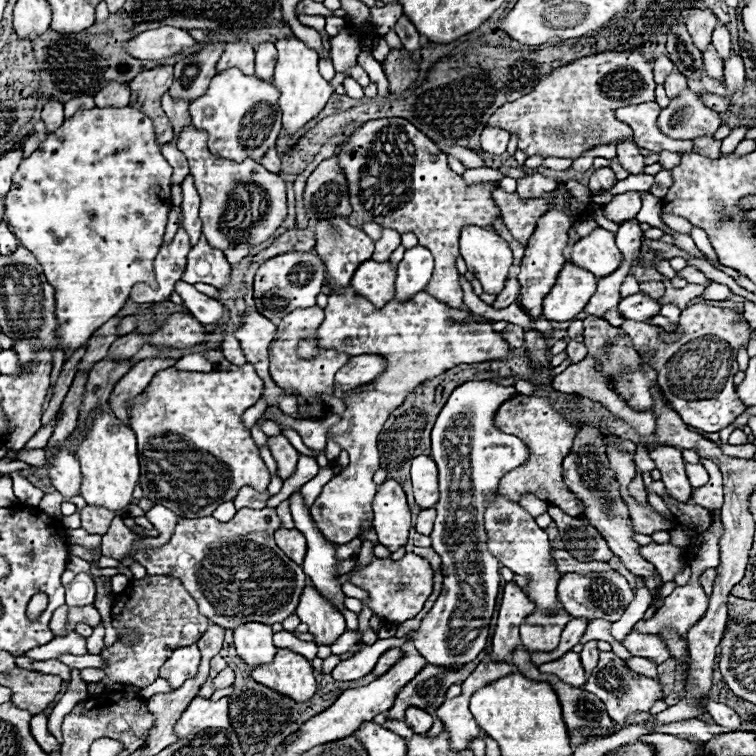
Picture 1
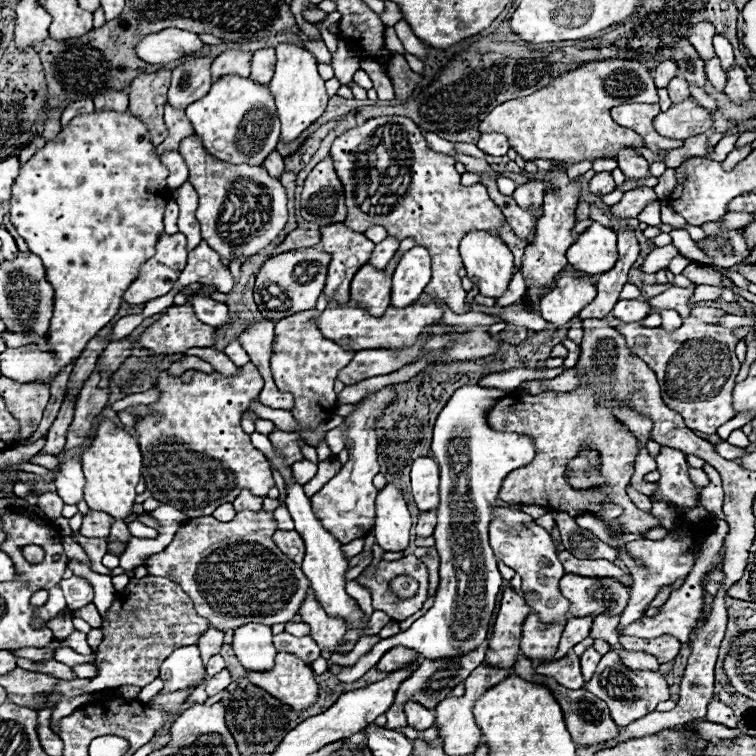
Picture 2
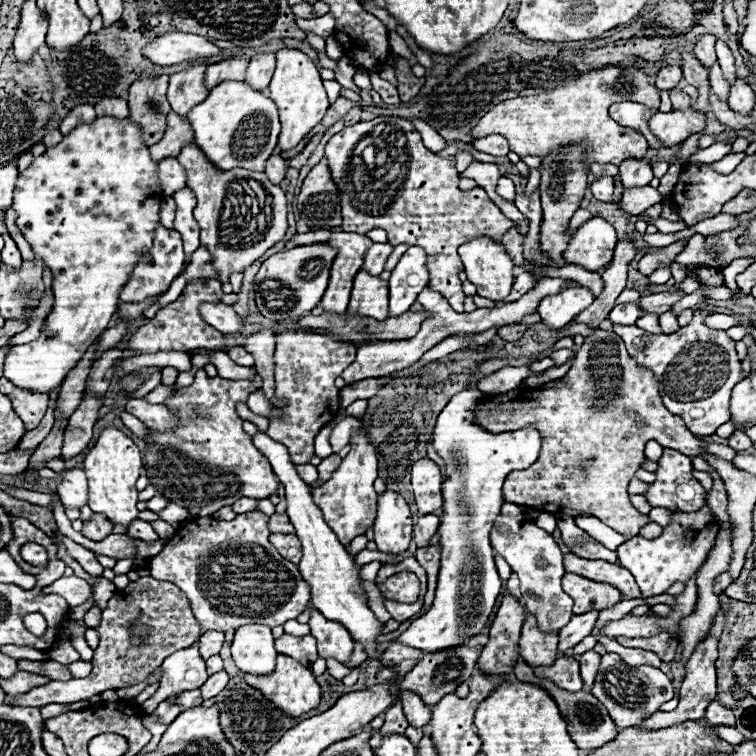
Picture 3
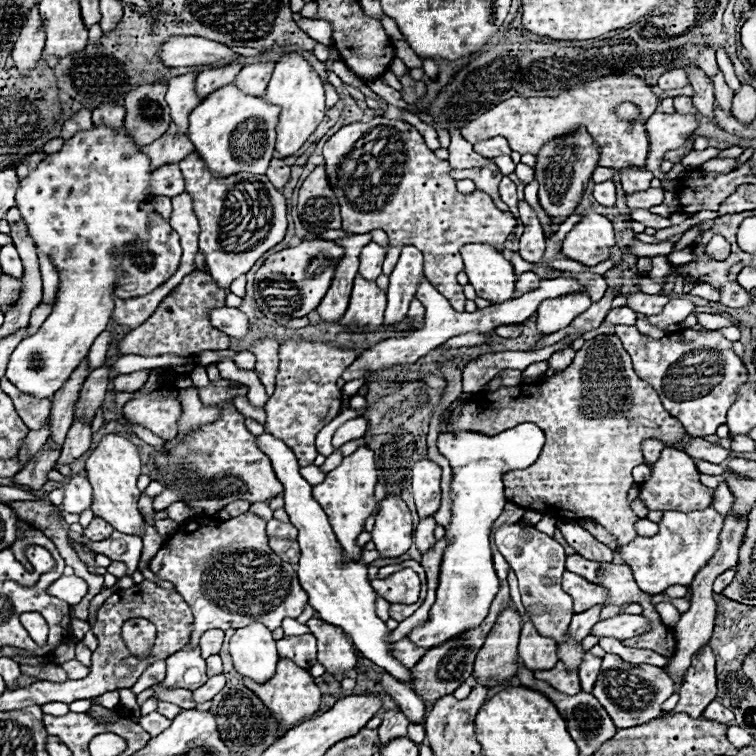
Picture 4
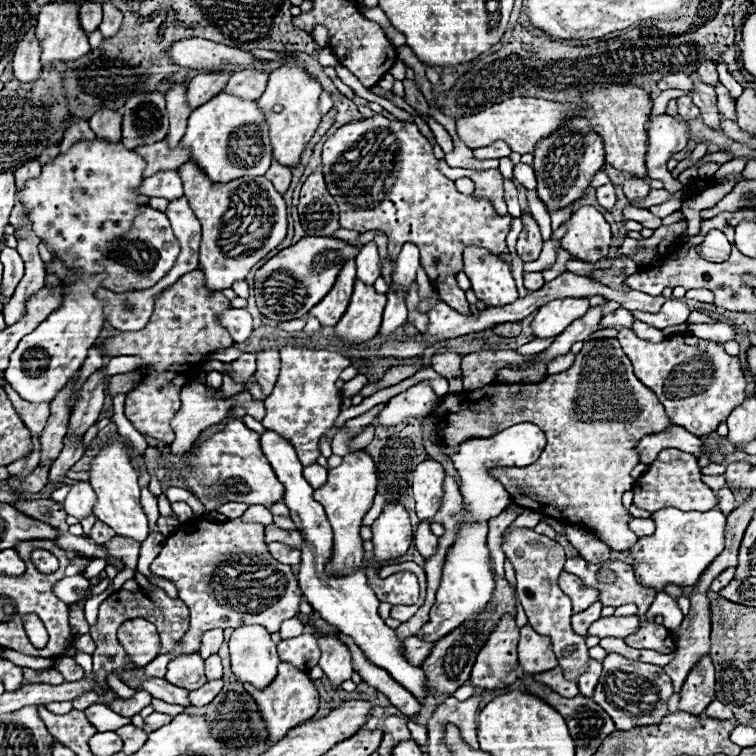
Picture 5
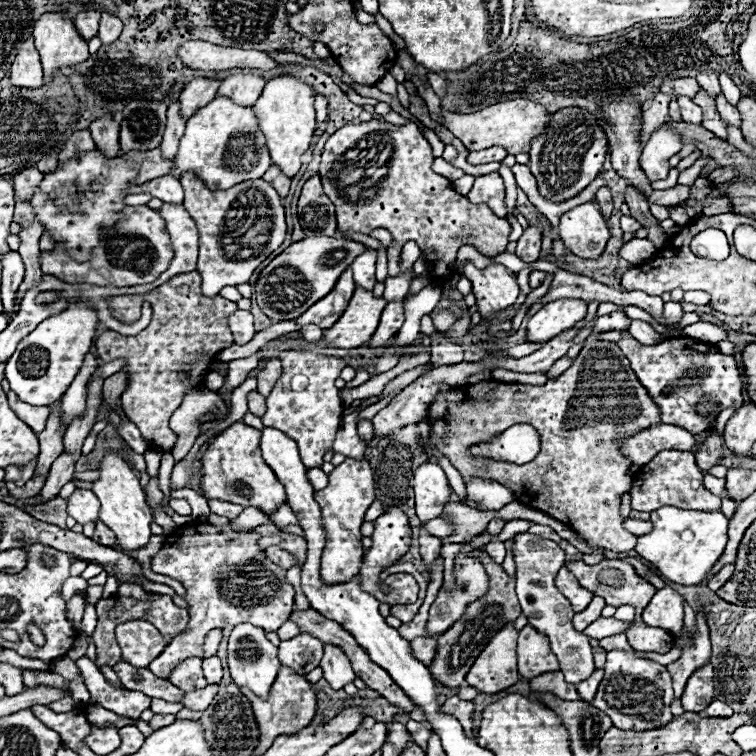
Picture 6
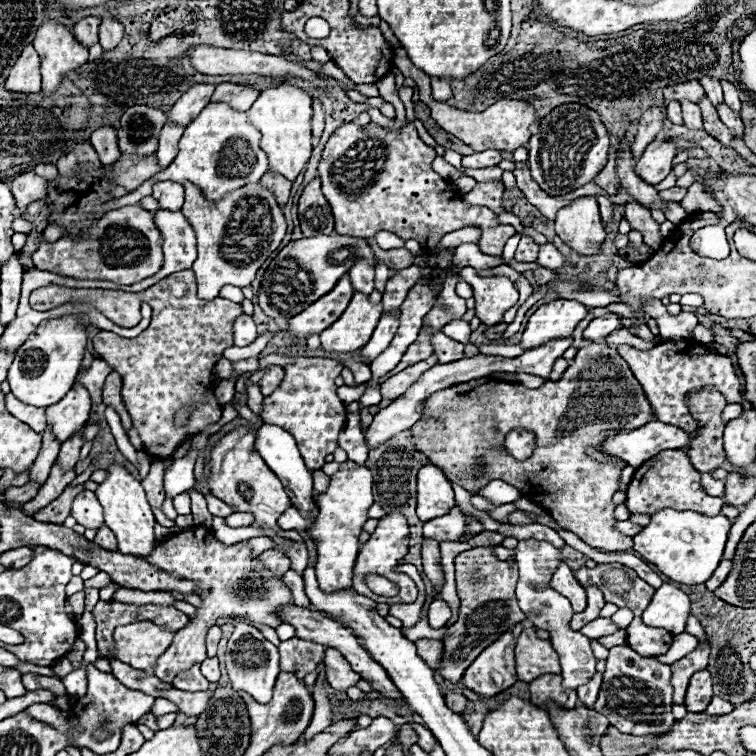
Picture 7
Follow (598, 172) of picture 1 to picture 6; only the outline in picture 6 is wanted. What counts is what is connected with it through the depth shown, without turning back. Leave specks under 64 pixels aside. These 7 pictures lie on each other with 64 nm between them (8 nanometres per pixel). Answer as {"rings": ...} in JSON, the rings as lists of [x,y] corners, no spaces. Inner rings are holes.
{"rings":[[[602,186],[598,192],[596,192],[596,202],[600,204],[600,210],[602,210],[602,214],[604,214],[604,218],[610,218],[610,212],[612,212],[612,192],[610,192],[610,188],[606,188],[606,186]]]}

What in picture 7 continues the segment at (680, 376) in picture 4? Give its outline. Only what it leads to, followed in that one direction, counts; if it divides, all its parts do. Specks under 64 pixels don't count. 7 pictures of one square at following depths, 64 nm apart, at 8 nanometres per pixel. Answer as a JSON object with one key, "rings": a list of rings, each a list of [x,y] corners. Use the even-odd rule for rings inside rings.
{"rings":[[[692,338],[668,340],[650,350],[638,350],[634,346],[620,344],[618,350],[620,350],[620,356],[630,364],[630,370],[634,372],[636,380],[644,388],[644,394],[648,396],[648,400],[654,408],[654,414],[660,422],[672,422],[674,426],[680,426],[682,430],[688,430],[688,432],[698,430],[698,420],[692,418],[686,398],[692,390],[698,390],[702,386],[714,386],[718,392],[724,394],[728,404],[742,402],[740,380],[736,376],[732,360],[728,356],[712,354],[704,344],[698,344]]]}

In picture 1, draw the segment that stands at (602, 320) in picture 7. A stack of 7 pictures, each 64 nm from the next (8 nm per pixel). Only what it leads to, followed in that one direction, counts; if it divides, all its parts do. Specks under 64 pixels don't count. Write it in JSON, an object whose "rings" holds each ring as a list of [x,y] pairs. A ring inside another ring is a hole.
{"rings":[[[638,292],[638,294],[622,298],[620,304],[618,304],[618,310],[628,320],[646,322],[646,320],[650,320],[650,318],[660,314],[660,304],[658,304],[658,300],[650,298],[648,294]]]}

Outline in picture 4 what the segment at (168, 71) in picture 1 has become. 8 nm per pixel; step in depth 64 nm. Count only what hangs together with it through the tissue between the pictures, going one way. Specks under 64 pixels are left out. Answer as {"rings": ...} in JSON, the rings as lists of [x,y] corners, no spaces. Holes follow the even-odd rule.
{"rings":[[[166,82],[142,84],[132,88],[126,96],[124,126],[140,146],[152,144],[168,130],[170,110],[164,100],[166,88]]]}

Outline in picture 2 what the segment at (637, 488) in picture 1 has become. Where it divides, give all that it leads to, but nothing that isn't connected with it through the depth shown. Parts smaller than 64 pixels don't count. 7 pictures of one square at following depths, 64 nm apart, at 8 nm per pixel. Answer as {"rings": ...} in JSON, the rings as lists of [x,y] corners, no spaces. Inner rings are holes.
{"rings":[[[631,485],[627,487],[627,494],[632,502],[641,510],[650,511],[652,508],[652,502],[649,497],[637,492]]]}

